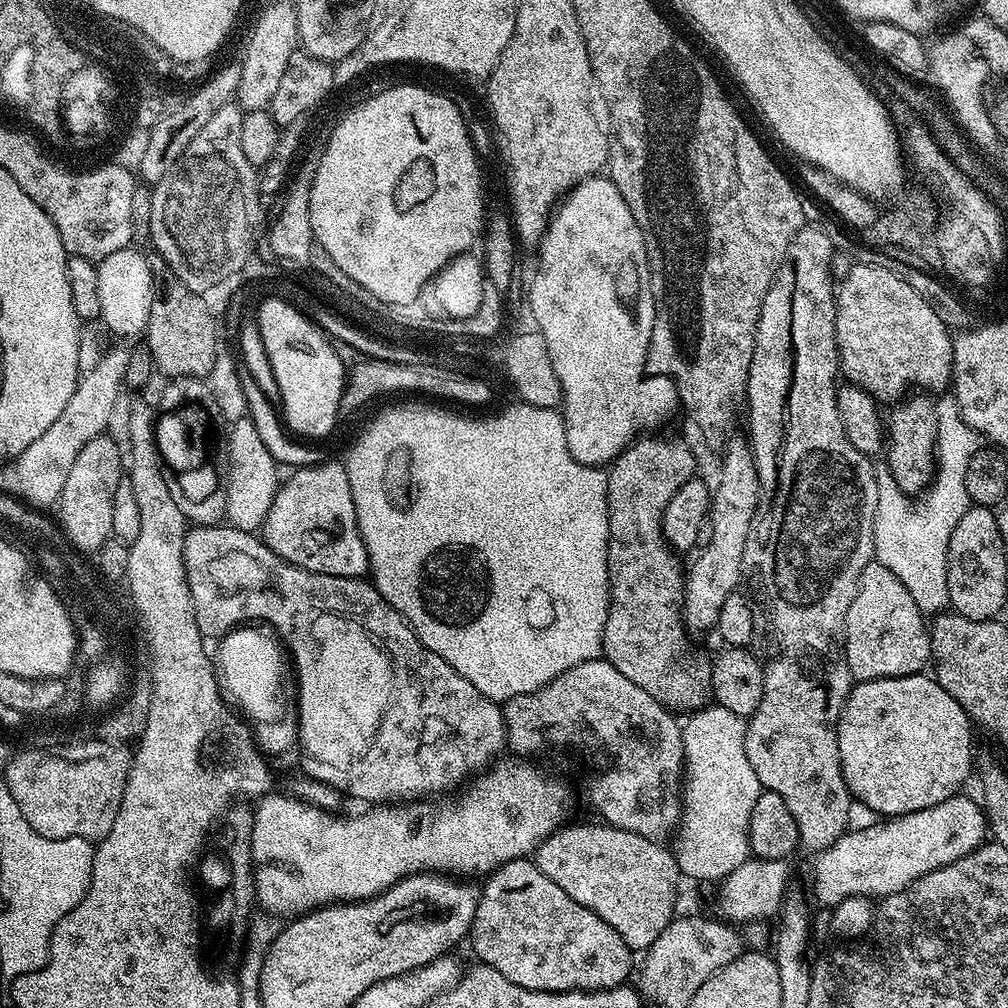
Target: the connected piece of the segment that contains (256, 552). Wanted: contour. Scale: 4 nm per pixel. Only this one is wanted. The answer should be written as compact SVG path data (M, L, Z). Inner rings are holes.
M192 526L184 533L184 568L188 571L188 589L190 590L190 598L192 599L192 612L196 616L198 622L198 630L201 637L219 638L225 636L226 633L232 631L233 628L243 625L245 622L260 622L256 620L265 620L268 624L273 624L275 635L286 645L287 651L290 653L291 659L294 661L294 671L298 677L298 711L300 713L300 738L299 747L304 748L306 755L312 759L312 764L316 769L310 772L311 779L320 780L323 784L331 784L337 792L345 797L353 796L356 800L368 800L369 805L379 806L385 802L412 802L415 796L424 796L427 792L448 792L455 784L460 784L467 778L471 772L479 773L481 770L487 769L501 755L500 751L505 751L508 731L504 729L504 713L501 705L495 700L486 698L486 694L482 694L474 686L470 686L470 682L466 682L466 678L462 678L462 674L458 674L458 670L454 670L454 666L450 666L446 662L442 662L442 658L438 658L438 654L434 654L434 650L430 650L421 640L416 637L414 630L409 626L402 617L389 606L382 594L378 594L376 585L364 578L342 578L341 576L331 576L330 574L322 574L321 572L307 572L304 568L299 568L293 564L286 563L282 558L278 558L278 554L274 554L266 545L259 535L243 532L231 526Z

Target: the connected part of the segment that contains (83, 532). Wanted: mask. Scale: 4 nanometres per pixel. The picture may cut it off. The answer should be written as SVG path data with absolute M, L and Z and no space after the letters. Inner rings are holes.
M108 434L95 436L90 438L90 442L86 442L86 446L82 446L78 458L74 458L74 466L70 466L70 475L66 477L66 486L62 486L58 501L59 531L80 554L91 554L93 550L113 539L114 490L122 479L122 472L120 448L110 437Z

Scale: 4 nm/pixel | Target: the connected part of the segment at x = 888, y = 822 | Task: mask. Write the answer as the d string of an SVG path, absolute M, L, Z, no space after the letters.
M964 795L951 796L926 810L881 819L866 830L845 832L826 850L815 853L813 898L825 910L831 910L851 896L883 898L898 894L922 874L958 862L958 858L973 852L985 843L990 825L983 807Z

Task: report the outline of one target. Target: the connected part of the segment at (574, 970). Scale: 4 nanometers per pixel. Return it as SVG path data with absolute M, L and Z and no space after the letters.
M528 858L506 862L483 881L484 889L479 889L480 901L474 910L474 922L470 933L476 960L489 964L498 974L510 978L523 988L539 992L599 992L602 988L618 988L625 983L628 975L633 975L633 949L622 942L622 938L598 914L578 906L566 890L554 886L535 862Z

